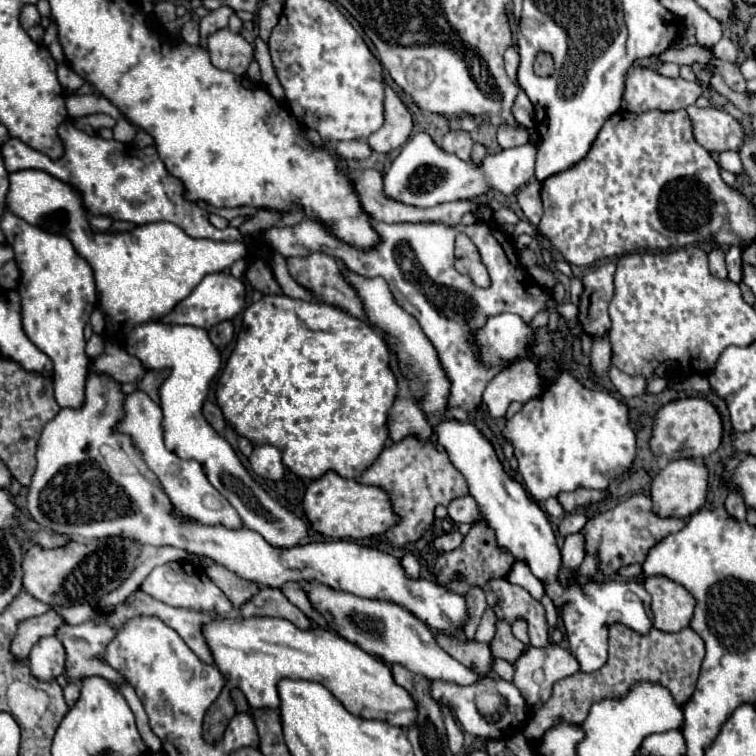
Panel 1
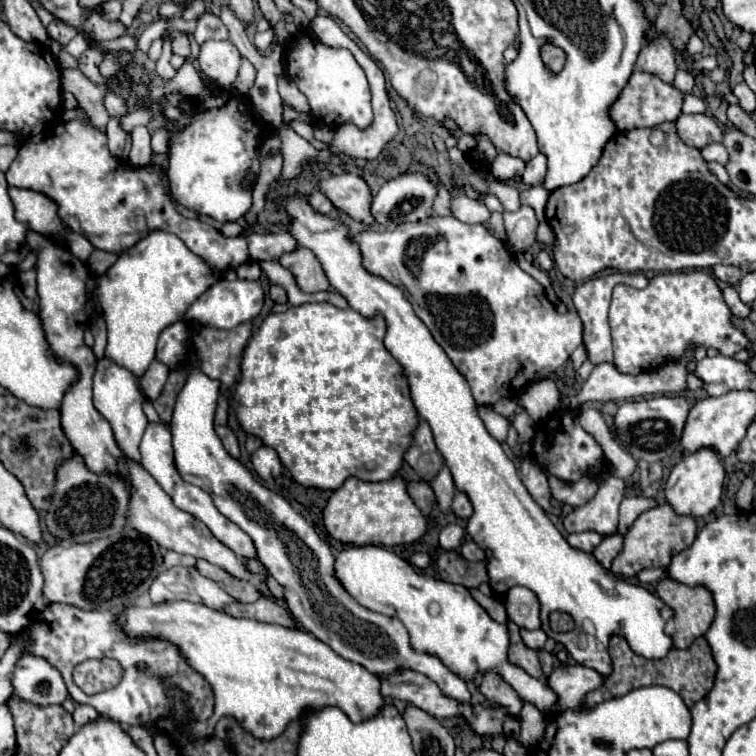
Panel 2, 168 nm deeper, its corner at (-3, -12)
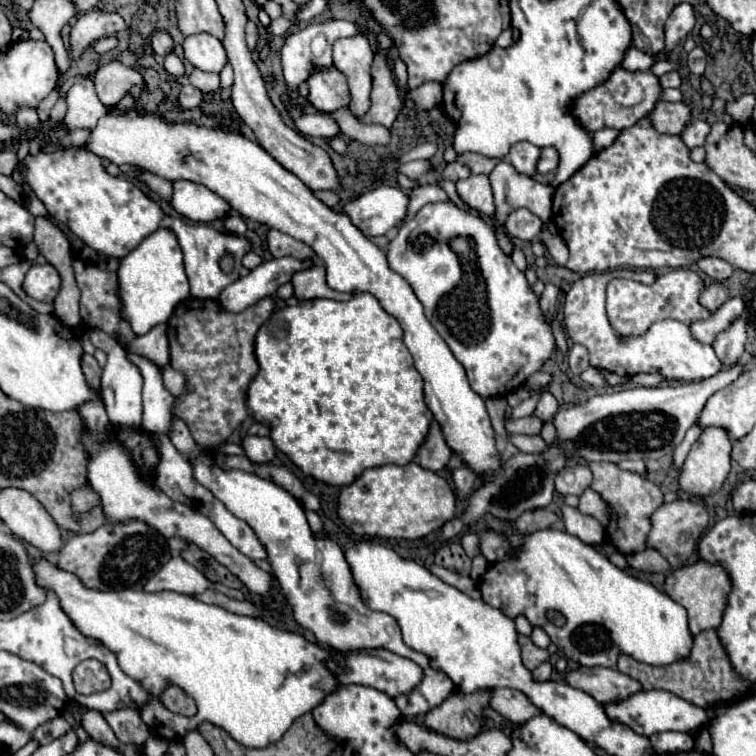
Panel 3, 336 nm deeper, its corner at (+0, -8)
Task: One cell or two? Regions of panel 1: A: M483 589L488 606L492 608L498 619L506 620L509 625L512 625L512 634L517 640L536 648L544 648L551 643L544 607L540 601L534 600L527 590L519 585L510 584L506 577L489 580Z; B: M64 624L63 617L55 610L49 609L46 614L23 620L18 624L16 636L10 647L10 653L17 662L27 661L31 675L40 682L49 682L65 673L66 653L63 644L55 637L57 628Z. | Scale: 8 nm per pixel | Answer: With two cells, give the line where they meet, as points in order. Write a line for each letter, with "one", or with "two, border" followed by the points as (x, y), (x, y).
A: two, border (511, 624), (518, 618), (525, 620), (530, 644)
B: two, border (53, 635), (41, 637), (28, 652), (26, 660)

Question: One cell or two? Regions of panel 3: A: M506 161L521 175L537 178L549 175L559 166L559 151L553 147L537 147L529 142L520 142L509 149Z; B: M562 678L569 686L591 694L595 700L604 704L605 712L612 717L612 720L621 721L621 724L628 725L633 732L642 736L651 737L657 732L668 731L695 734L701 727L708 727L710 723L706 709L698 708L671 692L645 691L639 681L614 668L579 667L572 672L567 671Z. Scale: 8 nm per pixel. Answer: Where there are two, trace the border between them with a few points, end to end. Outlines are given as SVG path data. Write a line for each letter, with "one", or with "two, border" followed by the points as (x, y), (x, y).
A: two, border (540, 147), (540, 154), (536, 163), (536, 172), (539, 175)
B: two, border (644, 689), (633, 693), (622, 701), (609, 702), (604, 705)

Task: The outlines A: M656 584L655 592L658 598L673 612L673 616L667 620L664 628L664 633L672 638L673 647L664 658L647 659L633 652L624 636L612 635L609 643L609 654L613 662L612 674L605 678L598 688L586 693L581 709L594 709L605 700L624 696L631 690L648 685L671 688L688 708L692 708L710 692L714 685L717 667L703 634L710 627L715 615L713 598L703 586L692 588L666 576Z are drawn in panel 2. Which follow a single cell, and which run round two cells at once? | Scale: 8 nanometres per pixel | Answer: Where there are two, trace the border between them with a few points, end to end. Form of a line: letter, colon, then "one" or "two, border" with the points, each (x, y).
A: two, border (702, 637), (697, 637), (687, 647), (672, 647)

